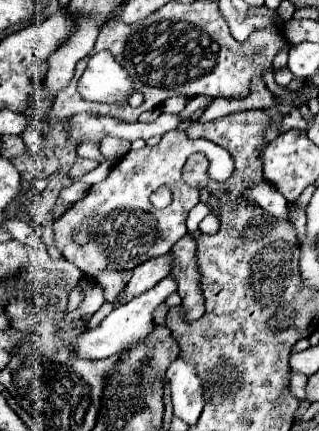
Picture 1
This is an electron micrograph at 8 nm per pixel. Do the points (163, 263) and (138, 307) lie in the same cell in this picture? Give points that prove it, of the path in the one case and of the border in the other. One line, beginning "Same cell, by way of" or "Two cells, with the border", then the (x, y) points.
Two cells, with the border (114, 307), (122, 306), (133, 300), (133, 298), (139, 297), (139, 294), (150, 290), (157, 282), (160, 282), (169, 275)

